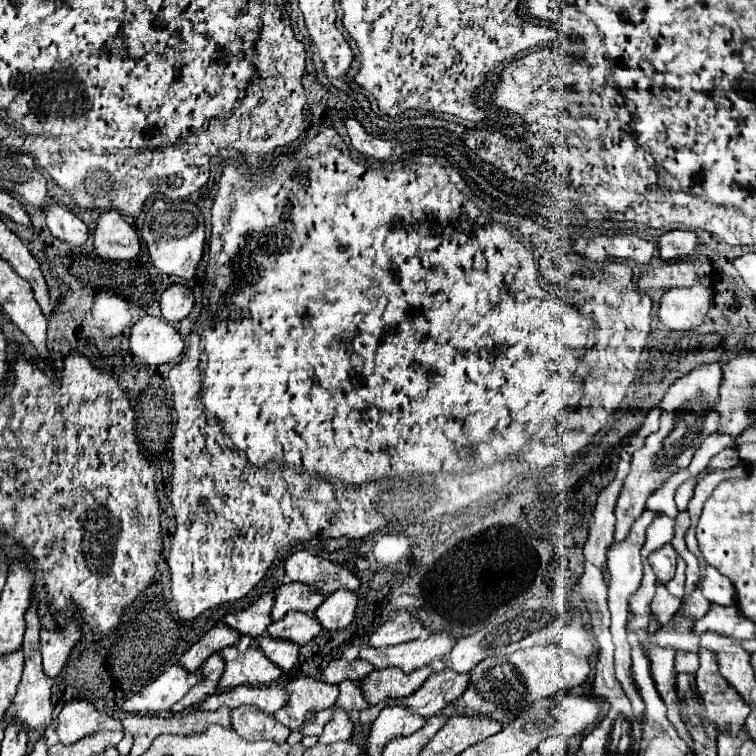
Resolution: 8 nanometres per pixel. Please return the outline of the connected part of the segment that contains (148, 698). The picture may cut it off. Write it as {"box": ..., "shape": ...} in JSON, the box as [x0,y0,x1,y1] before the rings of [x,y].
{"box":[123,664,203,714],"shape":[[[181,664],[171,666],[163,672],[153,684],[149,684],[139,694],[131,696],[123,710],[129,714],[151,714],[151,712],[165,712],[175,702],[179,702],[195,684],[203,682],[201,672],[189,672]]]}

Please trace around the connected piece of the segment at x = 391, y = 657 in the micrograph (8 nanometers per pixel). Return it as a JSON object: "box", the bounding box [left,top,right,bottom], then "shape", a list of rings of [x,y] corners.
{"box":[359,632,457,674],"shape":[[[439,632],[427,636],[427,640],[413,640],[387,648],[369,648],[363,650],[359,656],[371,662],[377,670],[397,666],[409,674],[417,668],[429,666],[435,660],[443,660],[453,650],[455,642],[457,638],[451,636],[449,632]]]}

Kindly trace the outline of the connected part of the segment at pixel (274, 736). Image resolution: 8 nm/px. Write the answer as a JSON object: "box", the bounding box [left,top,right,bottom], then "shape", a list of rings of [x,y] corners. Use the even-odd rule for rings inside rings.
{"box":[231,706,291,744],"shape":[[[239,706],[231,710],[231,722],[235,732],[245,740],[275,740],[277,744],[283,744],[291,734],[275,716],[261,712],[257,706]]]}

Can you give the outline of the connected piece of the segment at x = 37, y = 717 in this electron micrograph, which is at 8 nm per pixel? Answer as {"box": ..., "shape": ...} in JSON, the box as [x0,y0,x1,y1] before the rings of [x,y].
{"box":[5,600,53,730],"shape":[[[37,600],[31,604],[25,620],[27,620],[27,632],[25,632],[25,640],[23,640],[23,652],[25,652],[25,668],[23,668],[23,678],[21,684],[17,688],[17,696],[9,708],[9,712],[5,712],[7,718],[17,718],[21,722],[25,722],[31,730],[35,728],[49,728],[51,726],[51,686],[53,680],[43,672],[43,664],[41,664],[41,644],[39,644],[39,632],[41,632],[41,620],[37,614]]]}

